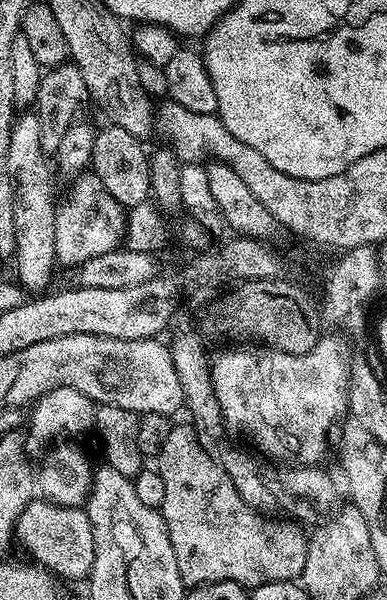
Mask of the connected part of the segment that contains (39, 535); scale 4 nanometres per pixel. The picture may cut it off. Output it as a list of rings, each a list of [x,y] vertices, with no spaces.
[[[45,499],[30,501],[18,520],[17,540],[22,540],[24,548],[30,552],[29,560],[41,568],[53,573],[57,578],[67,577],[70,581],[85,582],[92,571],[92,563],[96,563],[96,539],[92,535],[92,523],[88,519],[85,508],[76,506],[60,506]]]

